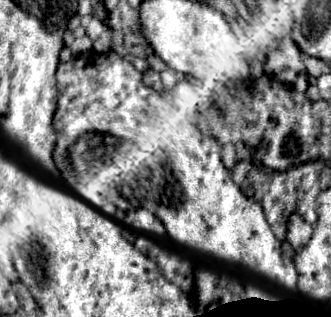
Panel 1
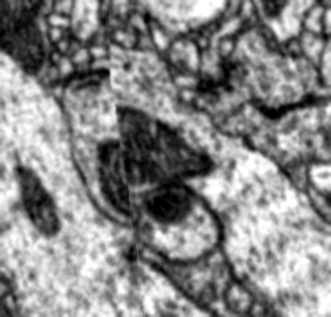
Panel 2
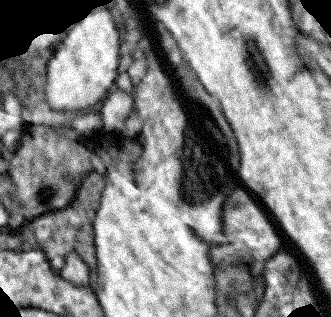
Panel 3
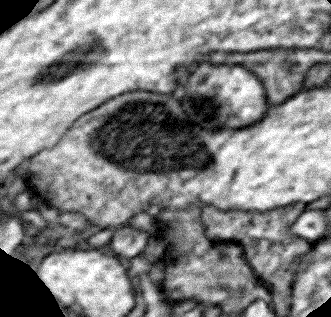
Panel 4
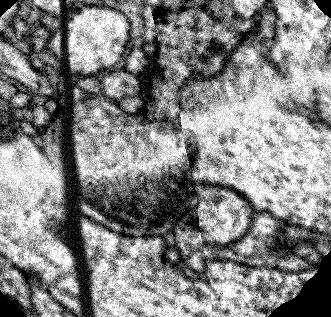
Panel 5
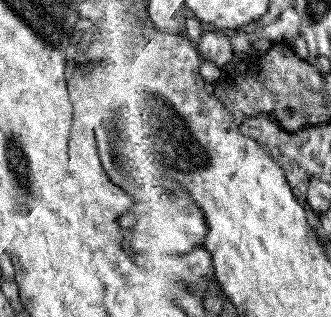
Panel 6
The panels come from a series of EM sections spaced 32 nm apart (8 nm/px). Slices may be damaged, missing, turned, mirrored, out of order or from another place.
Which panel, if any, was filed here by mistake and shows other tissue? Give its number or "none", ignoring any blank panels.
none

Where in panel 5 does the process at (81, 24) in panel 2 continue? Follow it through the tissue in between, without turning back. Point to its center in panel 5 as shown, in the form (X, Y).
(13, 62)

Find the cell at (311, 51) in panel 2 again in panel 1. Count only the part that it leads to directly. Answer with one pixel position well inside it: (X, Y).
(330, 85)

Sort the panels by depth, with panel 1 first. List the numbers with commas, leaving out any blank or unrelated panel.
1, 3, 5, 6, 4, 2

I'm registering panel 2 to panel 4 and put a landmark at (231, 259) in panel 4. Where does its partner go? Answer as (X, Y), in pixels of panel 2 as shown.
(278, 101)

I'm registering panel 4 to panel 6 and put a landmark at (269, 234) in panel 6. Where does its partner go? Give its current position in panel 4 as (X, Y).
(303, 161)

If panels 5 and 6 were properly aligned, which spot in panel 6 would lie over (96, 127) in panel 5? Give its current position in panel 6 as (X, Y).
(169, 62)

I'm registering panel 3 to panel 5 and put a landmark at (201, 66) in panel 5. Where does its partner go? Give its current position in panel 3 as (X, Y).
(67, 186)

